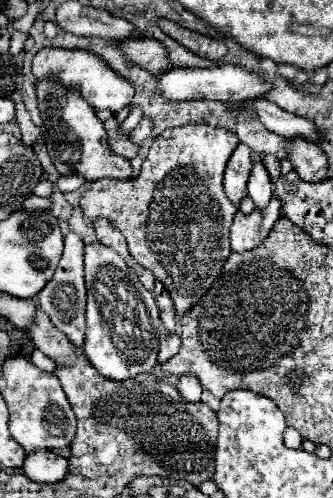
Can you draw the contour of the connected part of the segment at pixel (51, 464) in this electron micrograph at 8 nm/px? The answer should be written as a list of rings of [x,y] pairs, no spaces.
[[[35,450],[27,454],[23,470],[35,482],[61,482],[69,472],[69,462],[51,450]]]

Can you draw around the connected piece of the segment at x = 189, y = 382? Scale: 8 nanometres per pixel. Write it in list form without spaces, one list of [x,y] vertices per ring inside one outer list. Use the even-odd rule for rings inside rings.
[[[181,376],[181,378],[179,378],[179,384],[177,384],[177,390],[179,390],[181,396],[183,396],[185,400],[189,400],[191,404],[199,404],[199,402],[201,402],[201,392],[203,392],[203,388],[201,388],[201,384],[197,382],[195,376]]]

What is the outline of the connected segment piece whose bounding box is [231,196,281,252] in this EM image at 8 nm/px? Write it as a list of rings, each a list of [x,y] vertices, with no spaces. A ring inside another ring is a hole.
[[[277,196],[269,202],[265,208],[265,214],[261,210],[253,210],[249,216],[243,216],[241,212],[235,214],[235,220],[231,224],[231,248],[233,252],[247,252],[257,248],[273,228],[273,224],[281,216],[281,202]]]

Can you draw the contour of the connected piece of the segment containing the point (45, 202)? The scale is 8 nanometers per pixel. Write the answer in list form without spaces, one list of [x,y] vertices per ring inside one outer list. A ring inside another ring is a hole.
[[[29,196],[23,204],[23,208],[27,210],[49,210],[51,206],[51,198],[39,198],[39,196]]]

